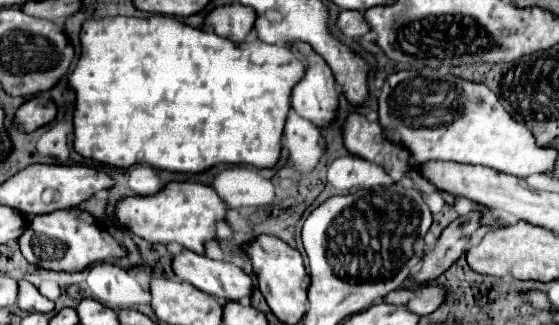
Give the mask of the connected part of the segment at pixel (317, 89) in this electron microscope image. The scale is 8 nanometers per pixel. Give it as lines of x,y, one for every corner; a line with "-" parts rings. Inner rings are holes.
305,42
293,46
307,62
303,78
291,90
291,106
295,112
317,126
327,126
335,118
337,90
335,78
325,60

